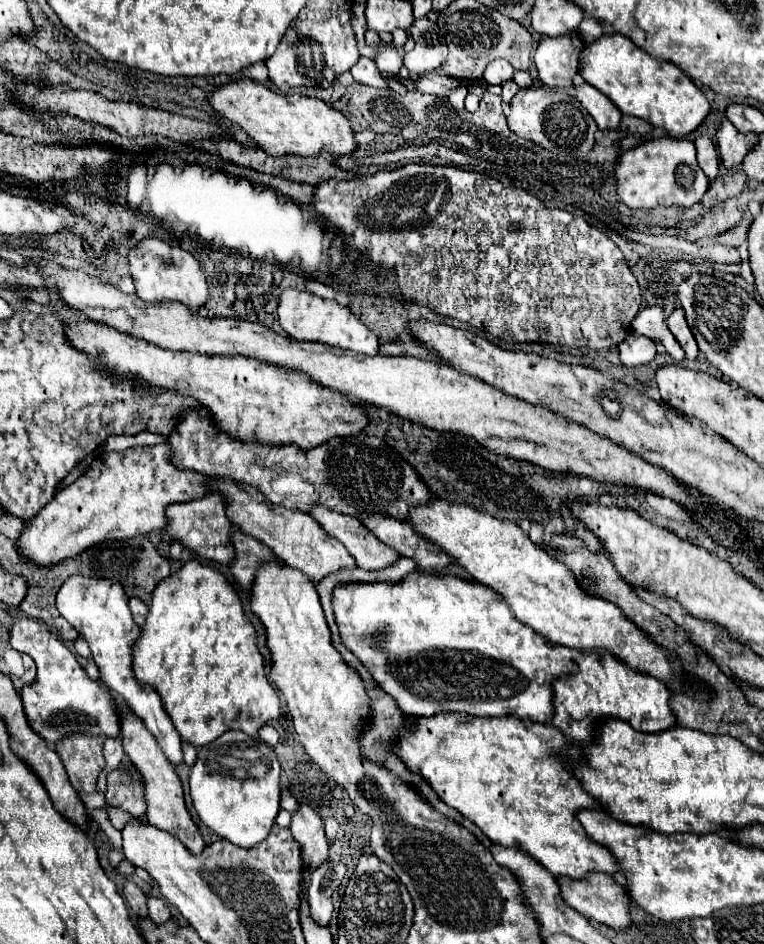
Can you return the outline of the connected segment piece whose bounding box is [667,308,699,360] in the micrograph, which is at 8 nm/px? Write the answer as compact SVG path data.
M677 308L669 318L667 318L667 324L673 332L673 336L677 338L677 342L681 344L681 348L685 350L687 354L687 360L695 360L697 354L699 354L699 348L697 348L697 342L687 326L687 320L685 320L685 312L681 308Z

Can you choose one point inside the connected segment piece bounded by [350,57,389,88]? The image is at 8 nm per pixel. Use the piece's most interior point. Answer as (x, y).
(365, 71)

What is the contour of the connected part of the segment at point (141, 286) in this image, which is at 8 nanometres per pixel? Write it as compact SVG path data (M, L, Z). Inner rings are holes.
M157 238L141 240L129 252L129 272L135 280L135 294L145 302L177 300L191 310L197 310L207 302L207 282L199 268L199 262L185 250L173 248Z

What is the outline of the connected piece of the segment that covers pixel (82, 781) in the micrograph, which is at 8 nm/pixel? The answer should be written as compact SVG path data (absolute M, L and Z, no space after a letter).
M73 734L55 744L55 750L61 756L67 776L77 792L97 790L97 778L105 770L103 742L105 736Z

